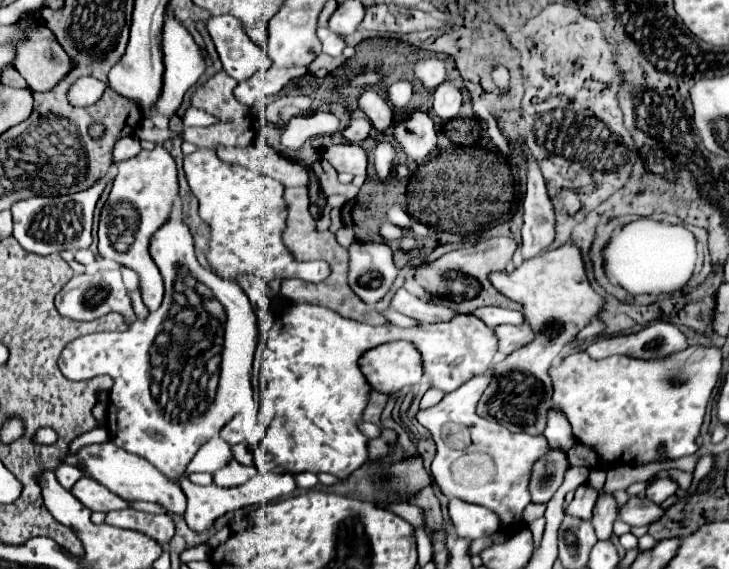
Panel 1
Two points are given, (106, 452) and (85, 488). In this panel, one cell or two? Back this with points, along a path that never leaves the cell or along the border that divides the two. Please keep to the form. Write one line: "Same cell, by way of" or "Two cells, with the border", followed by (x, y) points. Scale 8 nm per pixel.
Two cells, with the border (89, 476), (98, 481), (98, 483), (101, 483), (105, 488), (108, 488), (112, 493), (118, 495), (118, 497), (129, 502)

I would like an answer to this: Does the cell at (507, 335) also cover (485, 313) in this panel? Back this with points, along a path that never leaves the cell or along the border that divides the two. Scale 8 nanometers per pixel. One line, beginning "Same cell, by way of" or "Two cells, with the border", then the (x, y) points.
Two cells, with the border (493, 328), (503, 324), (510, 324), (516, 326), (521, 325), (525, 322)

